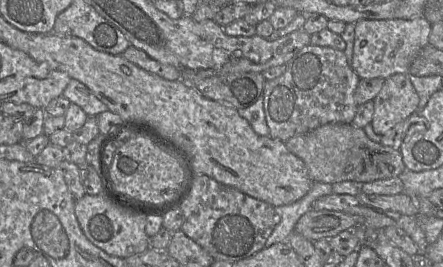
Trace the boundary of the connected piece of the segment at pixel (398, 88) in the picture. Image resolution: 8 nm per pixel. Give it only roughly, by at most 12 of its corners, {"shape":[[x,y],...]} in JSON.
{"shape":[[407,74],[385,79],[371,125],[382,136],[417,110]]}

